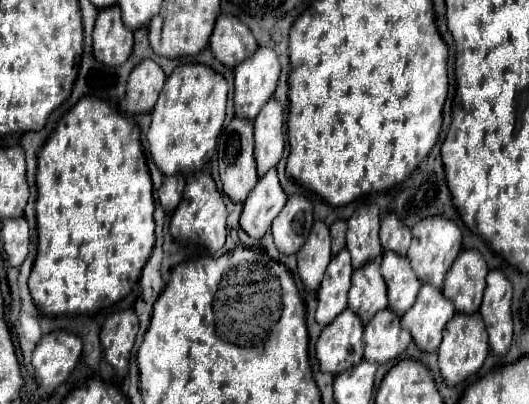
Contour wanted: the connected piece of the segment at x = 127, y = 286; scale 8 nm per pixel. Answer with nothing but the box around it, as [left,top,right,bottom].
[28,96,154,316]

